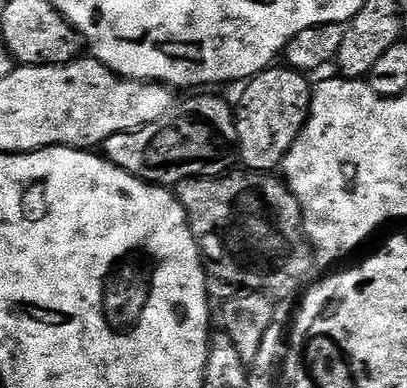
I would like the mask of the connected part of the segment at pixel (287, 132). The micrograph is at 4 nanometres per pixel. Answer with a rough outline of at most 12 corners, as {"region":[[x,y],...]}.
{"region":[[271,66],[245,81],[238,160],[277,173],[310,117],[307,73]]}

